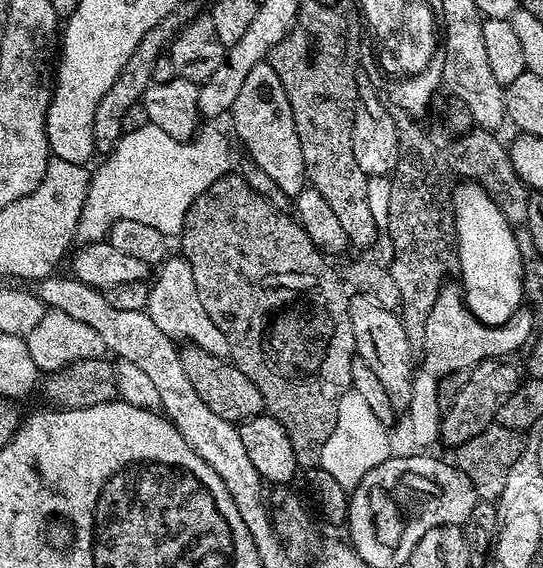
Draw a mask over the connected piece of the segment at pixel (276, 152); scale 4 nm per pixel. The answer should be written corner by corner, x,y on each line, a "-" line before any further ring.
269,63
252,67
248,75
244,75
244,83
240,86
240,95
236,95
236,103
232,110
234,117
234,133
242,140
246,148
245,156
276,183
279,194
284,198
297,197
300,190
307,188
304,155
300,151
300,135
296,135
296,123
292,119
292,107
288,103
288,95
284,95
284,83
280,83
280,75

